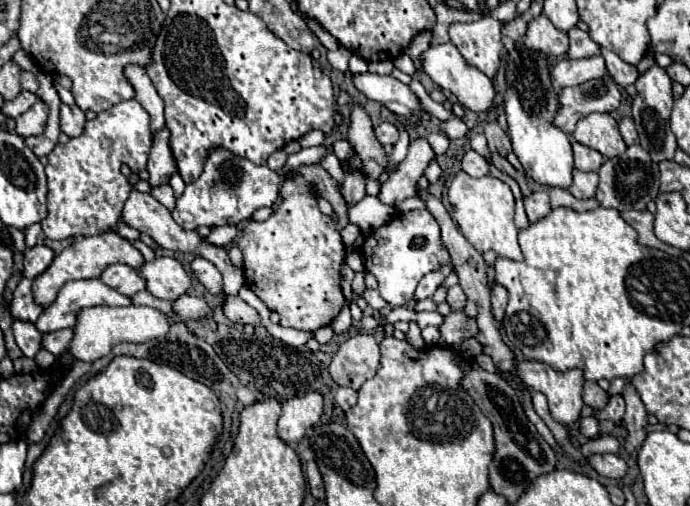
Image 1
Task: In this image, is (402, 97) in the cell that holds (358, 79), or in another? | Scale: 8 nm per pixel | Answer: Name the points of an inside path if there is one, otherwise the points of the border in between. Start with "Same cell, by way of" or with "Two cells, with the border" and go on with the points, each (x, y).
Same cell, by way of (396, 96)

